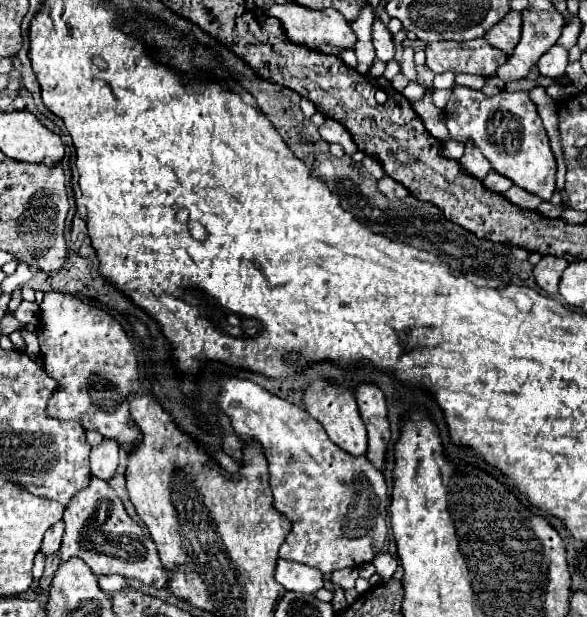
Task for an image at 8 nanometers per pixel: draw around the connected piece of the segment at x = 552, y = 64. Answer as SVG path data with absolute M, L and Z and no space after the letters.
M554 45L546 55L540 57L538 71L540 71L540 75L554 79L554 77L560 77L562 73L566 73L566 65L568 65L568 51L560 45Z

